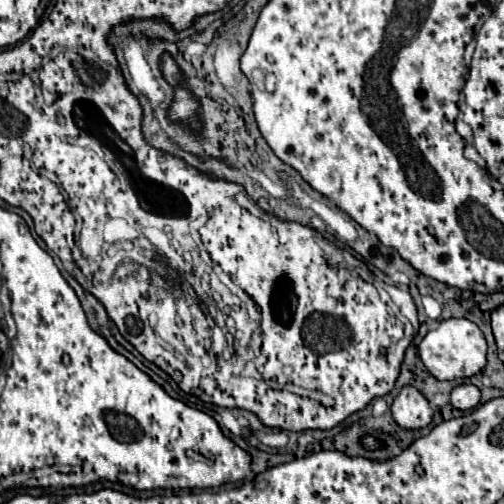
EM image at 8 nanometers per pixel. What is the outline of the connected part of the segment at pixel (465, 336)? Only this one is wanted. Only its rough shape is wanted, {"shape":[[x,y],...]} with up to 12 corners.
{"shape":[[443,319],[419,357],[439,381],[485,367],[487,343],[469,319]]}

